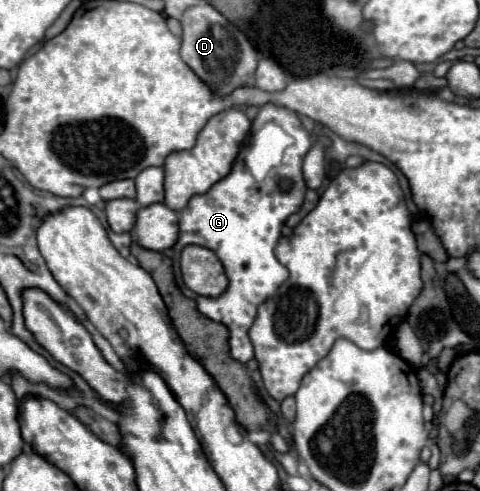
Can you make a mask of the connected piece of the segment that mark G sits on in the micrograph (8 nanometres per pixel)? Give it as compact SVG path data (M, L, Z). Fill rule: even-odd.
M268 103L260 109L258 117L252 123L252 129L260 129L268 121L278 123L288 135L294 137L294 145L288 147L288 155L284 155L282 165L272 169L264 181L254 181L252 173L242 163L236 163L238 173L244 173L244 179L232 179L232 171L230 171L230 175L218 181L208 193L192 197L180 213L180 221L178 221L180 237L172 247L174 275L180 289L184 287L184 283L178 277L180 275L178 257L180 257L180 249L184 249L186 245L202 245L206 249L212 249L220 257L220 261L224 261L224 269L230 281L224 295L216 299L208 299L190 293L190 299L196 301L196 307L202 315L228 327L230 355L240 363L246 363L254 357L252 343L248 339L248 329L256 317L256 307L260 305L260 301L266 301L266 297L270 297L274 289L280 287L282 281L288 279L288 269L284 269L284 265L280 265L280 261L276 259L274 247L280 237L284 221L292 213L296 213L304 201L306 185L302 179L302 159L312 147L312 137L304 129L304 125L300 123L294 111ZM284 179L292 183L288 191L280 191L278 187L280 181Z

